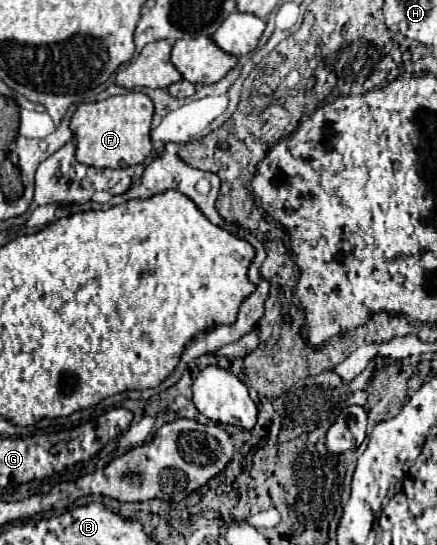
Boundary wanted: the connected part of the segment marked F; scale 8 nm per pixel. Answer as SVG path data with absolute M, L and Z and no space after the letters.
M126 93L118 97L108 97L104 101L82 103L76 107L70 129L76 137L76 161L92 167L130 167L142 163L150 151L150 123L152 123L154 105L144 93Z

